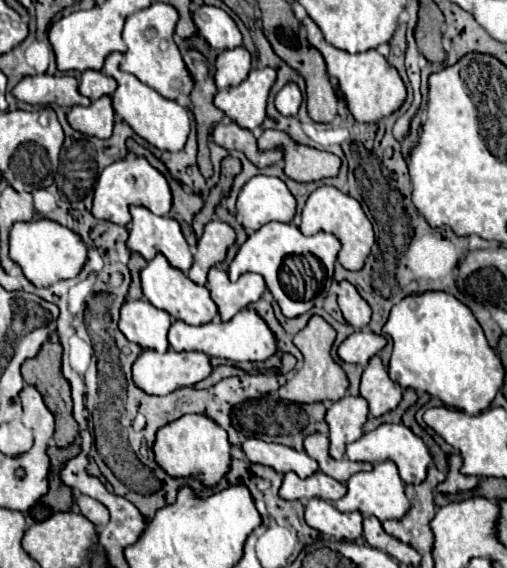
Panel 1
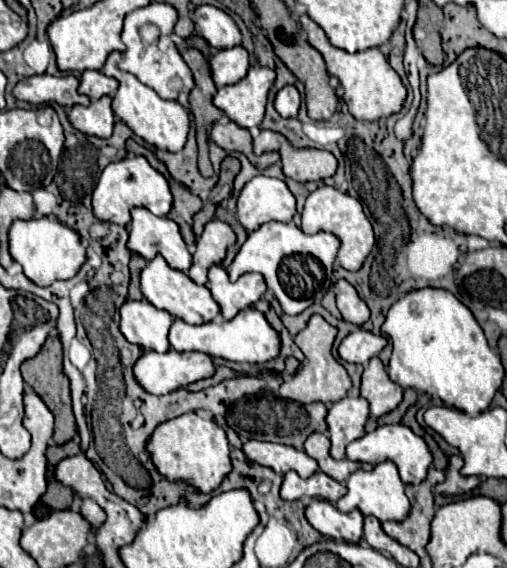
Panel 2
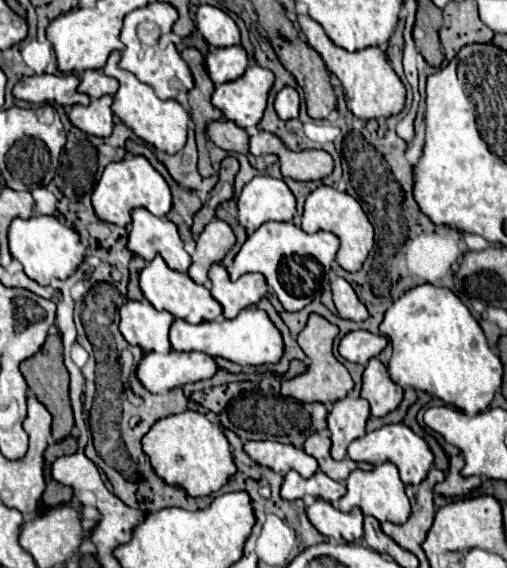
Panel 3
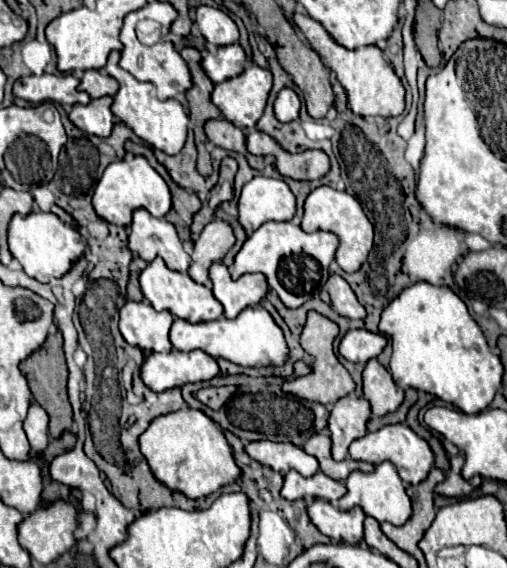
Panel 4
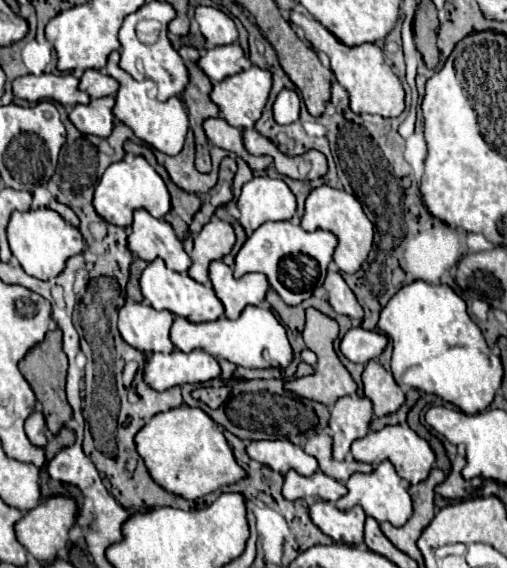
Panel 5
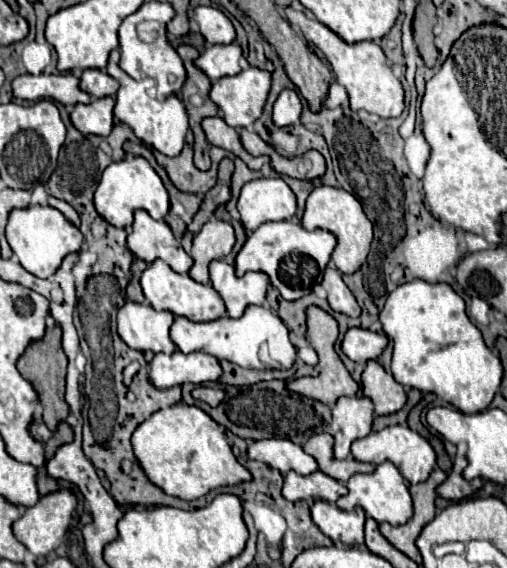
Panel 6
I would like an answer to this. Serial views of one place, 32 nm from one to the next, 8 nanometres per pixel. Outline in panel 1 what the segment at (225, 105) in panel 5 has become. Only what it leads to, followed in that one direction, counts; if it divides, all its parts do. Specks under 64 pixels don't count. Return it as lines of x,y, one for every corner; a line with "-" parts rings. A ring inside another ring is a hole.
254,68
248,78
238,86
220,90
214,98
214,106
220,108
232,122
246,130
254,130
266,116
268,92
276,80
276,70

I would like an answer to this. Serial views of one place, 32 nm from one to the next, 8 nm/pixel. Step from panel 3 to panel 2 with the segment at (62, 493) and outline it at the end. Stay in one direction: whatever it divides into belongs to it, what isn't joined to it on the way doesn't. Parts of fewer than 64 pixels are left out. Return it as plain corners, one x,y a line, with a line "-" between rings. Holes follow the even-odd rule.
48,472
48,490
42,496
42,502
52,510
64,510
72,504
72,490
64,488
58,480
54,480
52,472

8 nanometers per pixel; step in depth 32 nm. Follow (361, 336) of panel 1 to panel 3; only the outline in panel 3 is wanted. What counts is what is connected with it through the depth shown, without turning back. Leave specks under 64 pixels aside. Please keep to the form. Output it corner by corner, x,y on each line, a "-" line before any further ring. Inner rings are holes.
354,330
342,338
338,352
348,362
358,362
358,364
366,366
368,360
378,356
386,344
388,344
388,340
380,334
372,334
368,330

